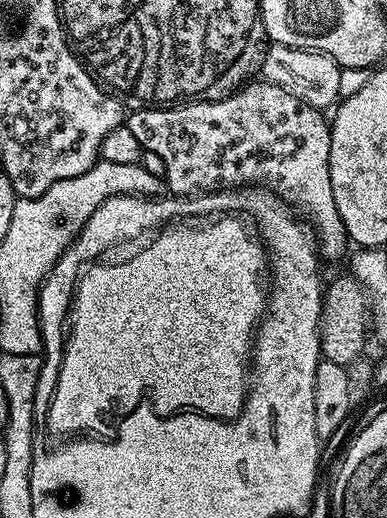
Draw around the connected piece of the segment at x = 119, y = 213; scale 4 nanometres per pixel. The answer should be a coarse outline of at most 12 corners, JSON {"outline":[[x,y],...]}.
{"outline":[[115,195],[98,205],[40,284],[47,424],[76,283],[96,255],[196,211],[192,197]]}

